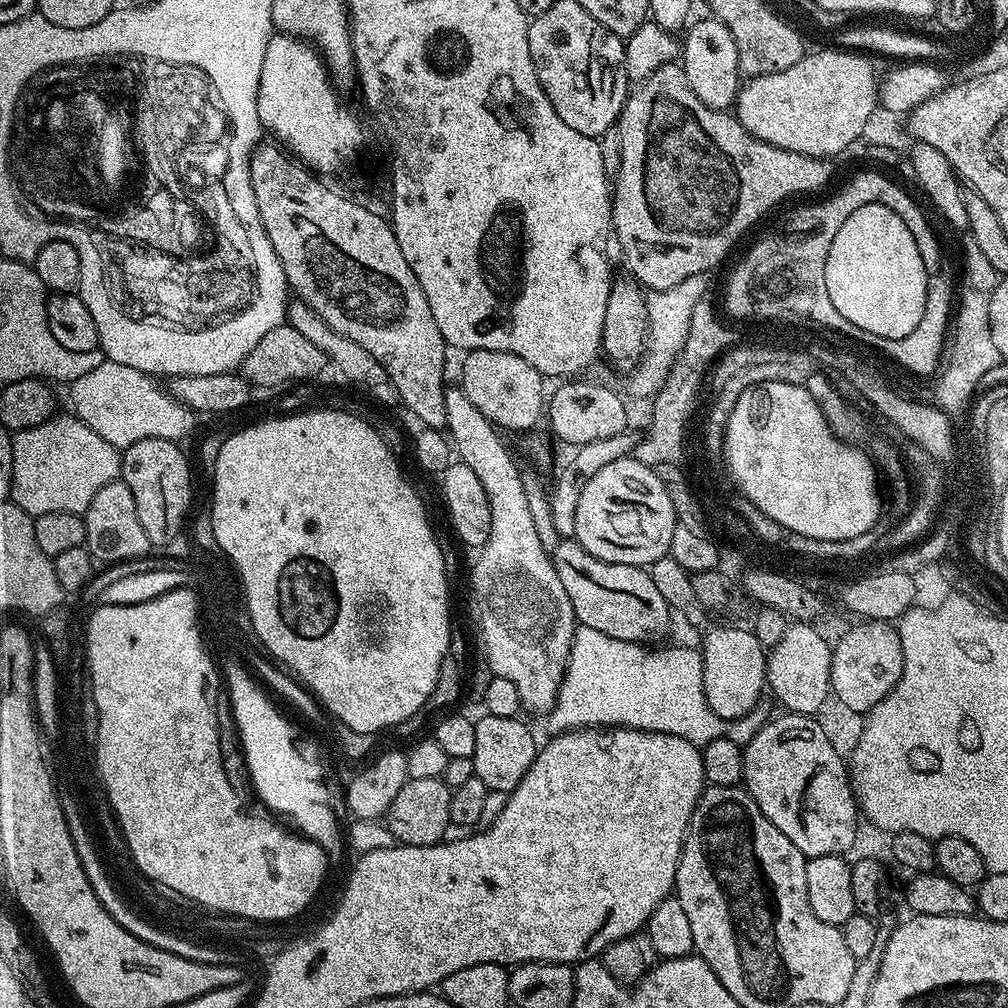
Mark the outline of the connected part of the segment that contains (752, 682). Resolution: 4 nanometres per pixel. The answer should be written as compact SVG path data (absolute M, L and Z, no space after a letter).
M710 626L702 636L700 649L707 704L724 722L749 715L767 685L767 653L751 629Z

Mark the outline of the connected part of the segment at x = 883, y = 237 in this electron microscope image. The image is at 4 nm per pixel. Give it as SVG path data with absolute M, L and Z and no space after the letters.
M881 204L858 206L842 228L834 237L826 258L825 277L830 281L832 300L845 311L848 319L863 323L863 330L878 338L905 338L914 330L923 317L923 307L926 305L926 288L929 271L922 266L922 257L914 244L913 235L906 228L906 222Z

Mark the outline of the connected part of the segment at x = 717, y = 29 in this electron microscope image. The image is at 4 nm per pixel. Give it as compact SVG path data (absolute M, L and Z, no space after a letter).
M715 18L707 19L698 21L696 25L693 23L683 33L685 36L684 40L682 36L682 67L690 90L698 94L698 102L702 102L707 108L722 112L735 105L736 94L742 87L738 48L734 36L730 34L730 30L726 30L724 23Z

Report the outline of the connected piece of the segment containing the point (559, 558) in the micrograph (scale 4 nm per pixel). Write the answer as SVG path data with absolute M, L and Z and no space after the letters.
M575 538L561 539L550 555L562 587L570 594L570 606L574 606L576 619L583 627L602 630L610 638L635 644L660 640L667 634L674 612L654 586L650 572L641 565L602 562L602 558L594 558Z

